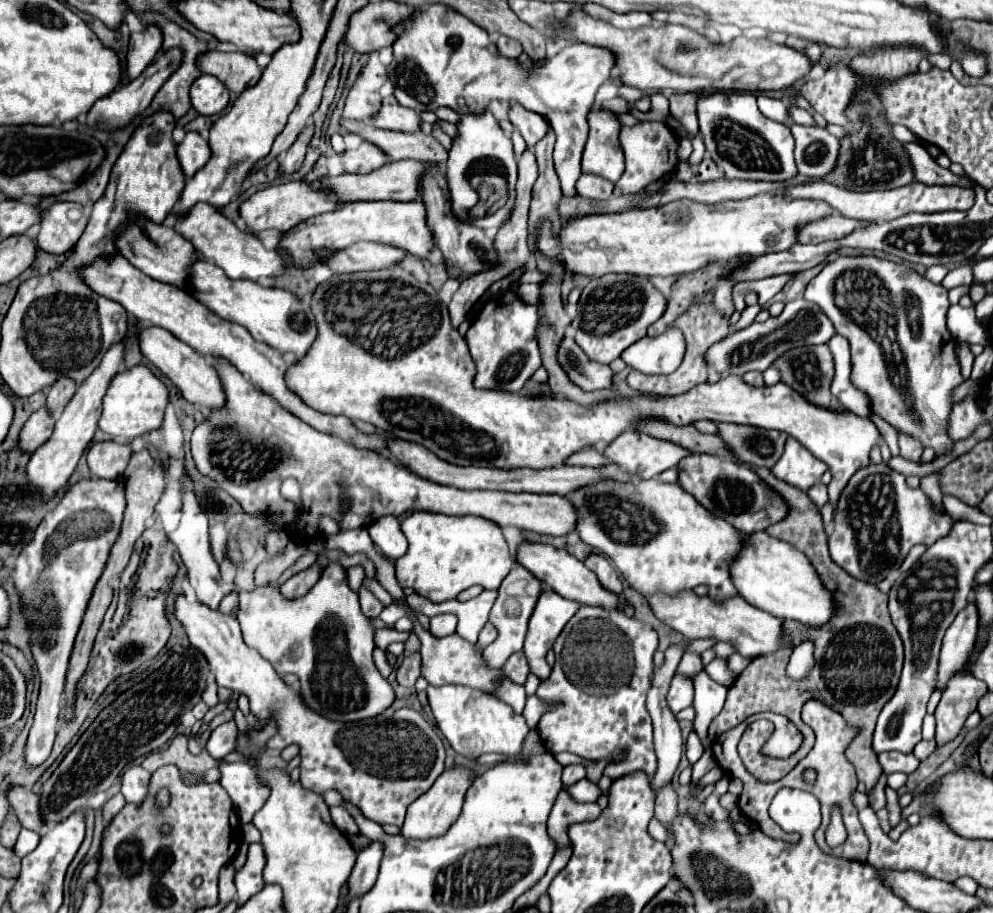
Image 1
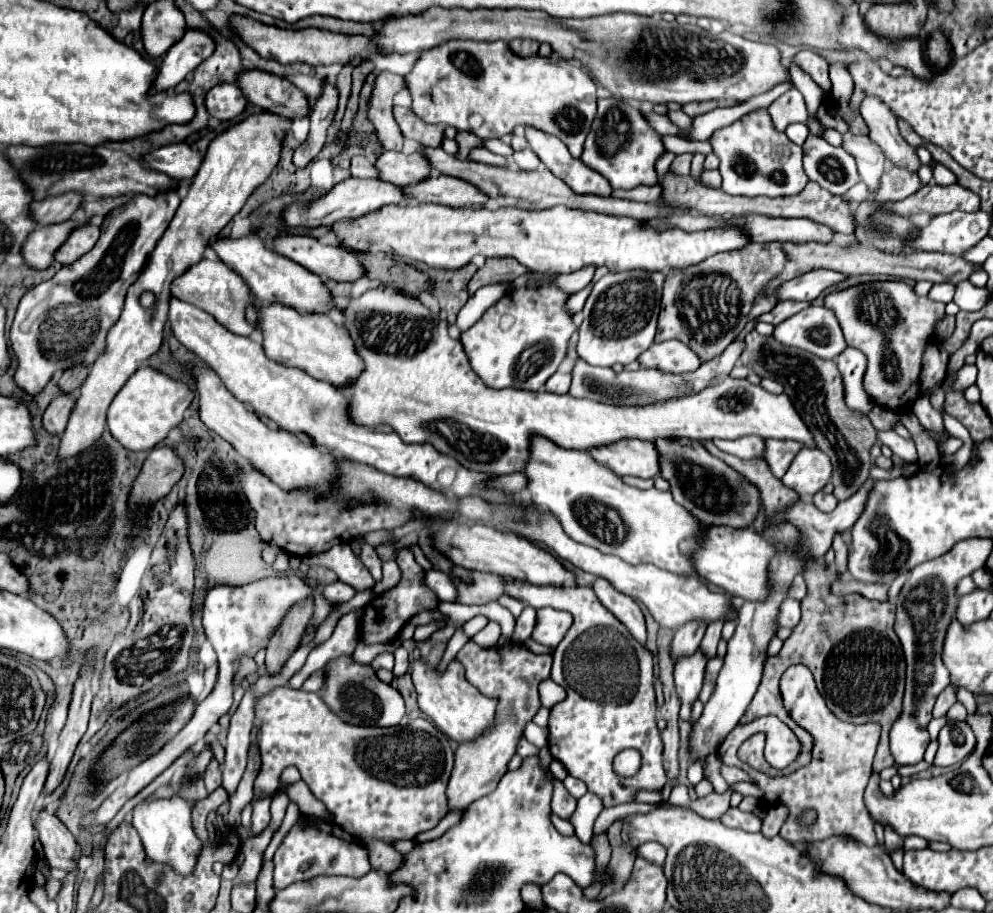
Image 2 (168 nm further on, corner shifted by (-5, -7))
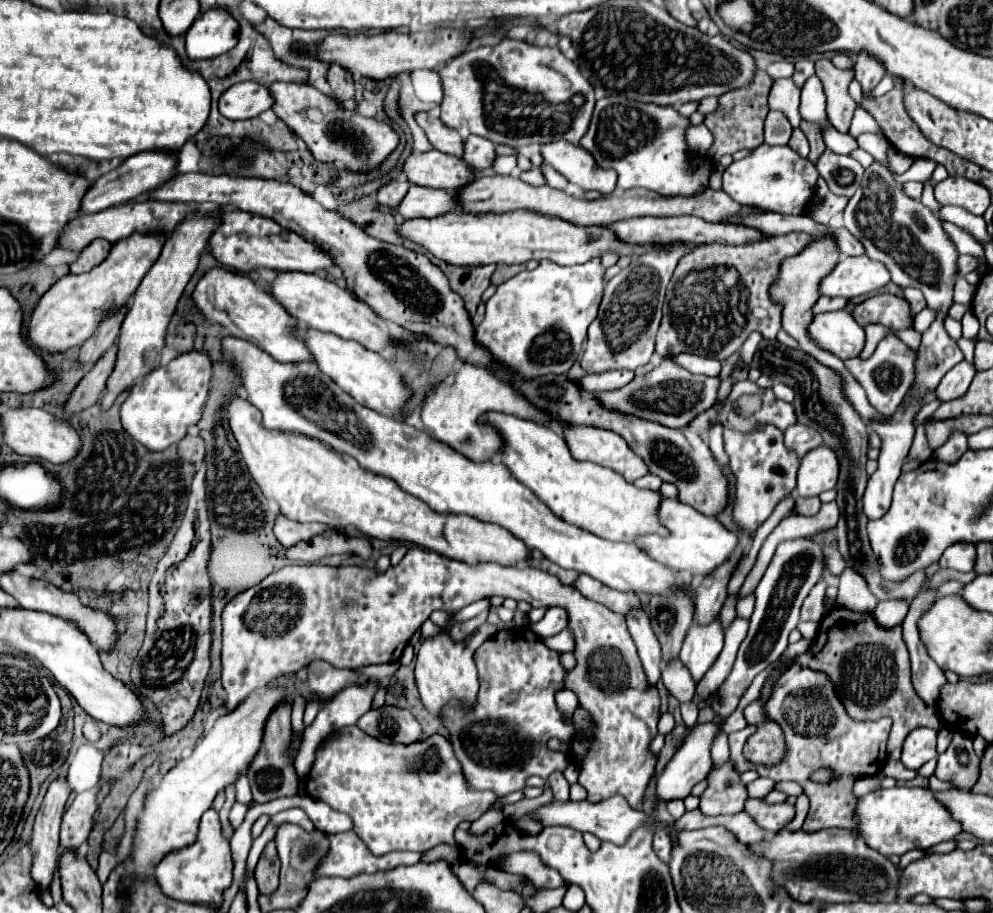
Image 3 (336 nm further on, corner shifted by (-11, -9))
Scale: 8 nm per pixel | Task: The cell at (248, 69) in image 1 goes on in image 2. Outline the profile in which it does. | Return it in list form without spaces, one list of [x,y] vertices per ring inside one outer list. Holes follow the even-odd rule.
[[[245,68],[241,74],[237,74],[235,84],[253,106],[287,118],[309,116],[305,94],[285,78],[259,68]]]

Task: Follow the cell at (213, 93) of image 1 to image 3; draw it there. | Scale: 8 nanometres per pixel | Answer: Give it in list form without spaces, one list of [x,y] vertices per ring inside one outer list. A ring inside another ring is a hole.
[[[243,82],[231,86],[219,100],[219,110],[229,120],[255,118],[273,106],[273,96],[267,86]]]

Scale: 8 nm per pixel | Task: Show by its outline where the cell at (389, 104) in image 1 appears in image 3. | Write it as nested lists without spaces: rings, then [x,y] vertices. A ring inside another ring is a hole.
[[[421,112],[421,114],[415,116],[415,120],[425,130],[427,138],[433,144],[435,150],[445,152],[445,154],[453,154],[453,156],[461,156],[463,154],[463,140],[461,140],[459,132],[453,130],[453,128],[443,126],[439,116]]]

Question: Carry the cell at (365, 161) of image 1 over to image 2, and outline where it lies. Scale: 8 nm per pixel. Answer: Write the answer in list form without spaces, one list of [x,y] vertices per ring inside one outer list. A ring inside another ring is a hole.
[[[385,150],[383,154],[377,156],[373,166],[377,170],[379,180],[389,182],[389,184],[397,184],[397,186],[415,184],[431,174],[427,160],[417,152],[403,154],[403,152]]]

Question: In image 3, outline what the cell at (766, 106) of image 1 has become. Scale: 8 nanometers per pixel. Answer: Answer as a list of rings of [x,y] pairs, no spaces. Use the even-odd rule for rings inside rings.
[[[799,128],[793,130],[793,136],[791,136],[791,140],[789,140],[789,146],[791,146],[791,150],[795,150],[799,156],[807,156],[807,154],[809,154],[809,142],[807,142],[805,134],[803,134]]]

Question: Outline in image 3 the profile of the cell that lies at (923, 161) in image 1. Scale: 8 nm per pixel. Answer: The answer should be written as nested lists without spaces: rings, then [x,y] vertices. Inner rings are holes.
[[[857,54],[855,62],[855,78],[861,82],[863,92],[875,88],[879,80],[885,76],[887,70],[883,70],[883,62],[875,62],[871,54]]]

